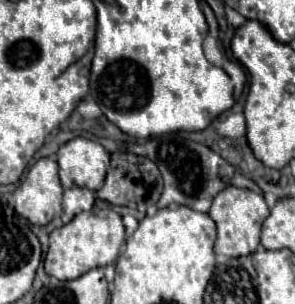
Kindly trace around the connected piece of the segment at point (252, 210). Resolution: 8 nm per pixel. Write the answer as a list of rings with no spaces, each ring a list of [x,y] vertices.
[[[228,185],[222,189],[212,203],[210,217],[218,225],[218,239],[214,245],[214,253],[224,255],[224,257],[242,257],[248,253],[254,253],[256,247],[260,245],[260,227],[264,219],[268,217],[270,209],[264,203],[264,197],[260,193],[254,193],[250,189],[238,189],[234,185]]]

